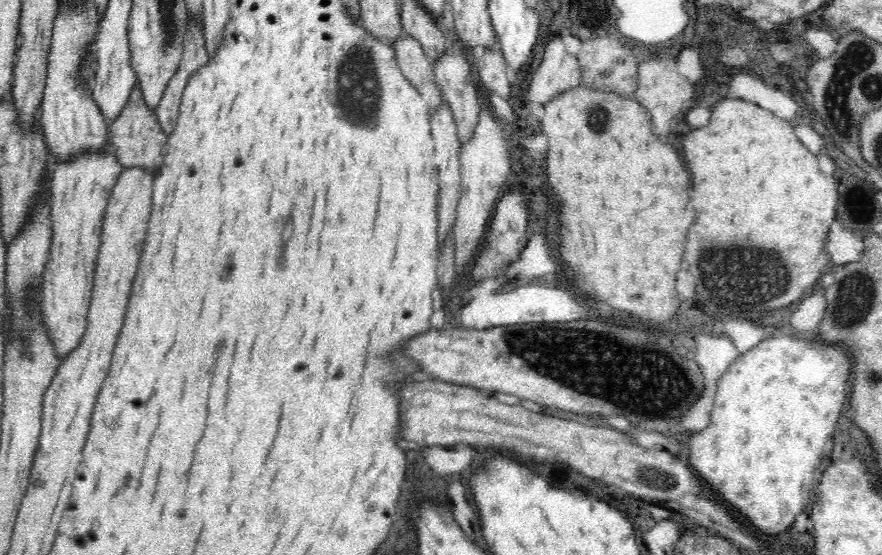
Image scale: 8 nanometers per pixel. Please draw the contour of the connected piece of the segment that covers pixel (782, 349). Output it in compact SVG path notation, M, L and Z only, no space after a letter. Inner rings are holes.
M790 336L768 338L768 340L760 342L758 346L754 346L746 354L742 354L736 362L732 362L730 368L720 378L716 400L714 400L714 410L712 410L712 424L706 430L702 430L698 434L695 432L690 437L690 469L694 470L694 474L698 474L698 478L702 478L702 482L706 484L706 489L712 492L714 499L722 500L730 508L734 508L734 512L738 516L746 518L748 524L758 534L762 534L762 536L782 534L784 530L788 530L792 526L796 516L806 508L806 504L810 500L810 492L812 492L814 478L816 478L816 468L822 462L822 452L826 448L826 442L832 436L832 432L836 428L836 422L842 414L842 408L846 404L846 398L848 398L848 392L846 392L848 378L850 378L850 358L840 348L808 348L808 340L804 342L804 340L790 338Z

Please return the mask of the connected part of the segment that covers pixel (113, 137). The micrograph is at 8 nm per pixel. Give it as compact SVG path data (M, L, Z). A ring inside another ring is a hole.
M136 82L134 90L131 90L126 106L123 106L120 116L110 123L109 142L114 147L115 155L120 166L139 166L145 168L154 176L163 166L165 154L168 154L168 137L161 130L155 111L146 106L140 83Z

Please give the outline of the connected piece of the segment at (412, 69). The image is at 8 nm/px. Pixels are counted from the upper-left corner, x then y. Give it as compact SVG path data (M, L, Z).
M404 32L393 47L404 79L408 79L423 96L431 114L442 104L442 93L436 84L433 60L424 54L422 44L418 40L408 37Z

